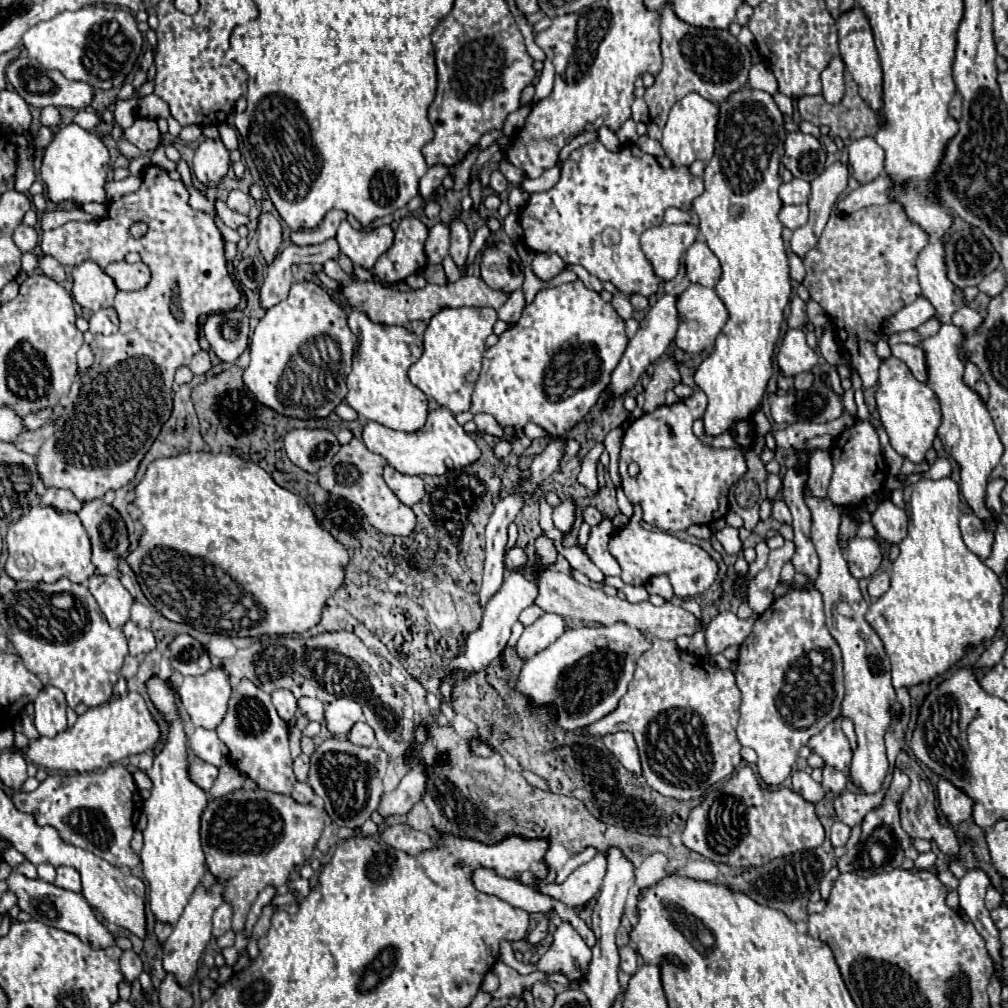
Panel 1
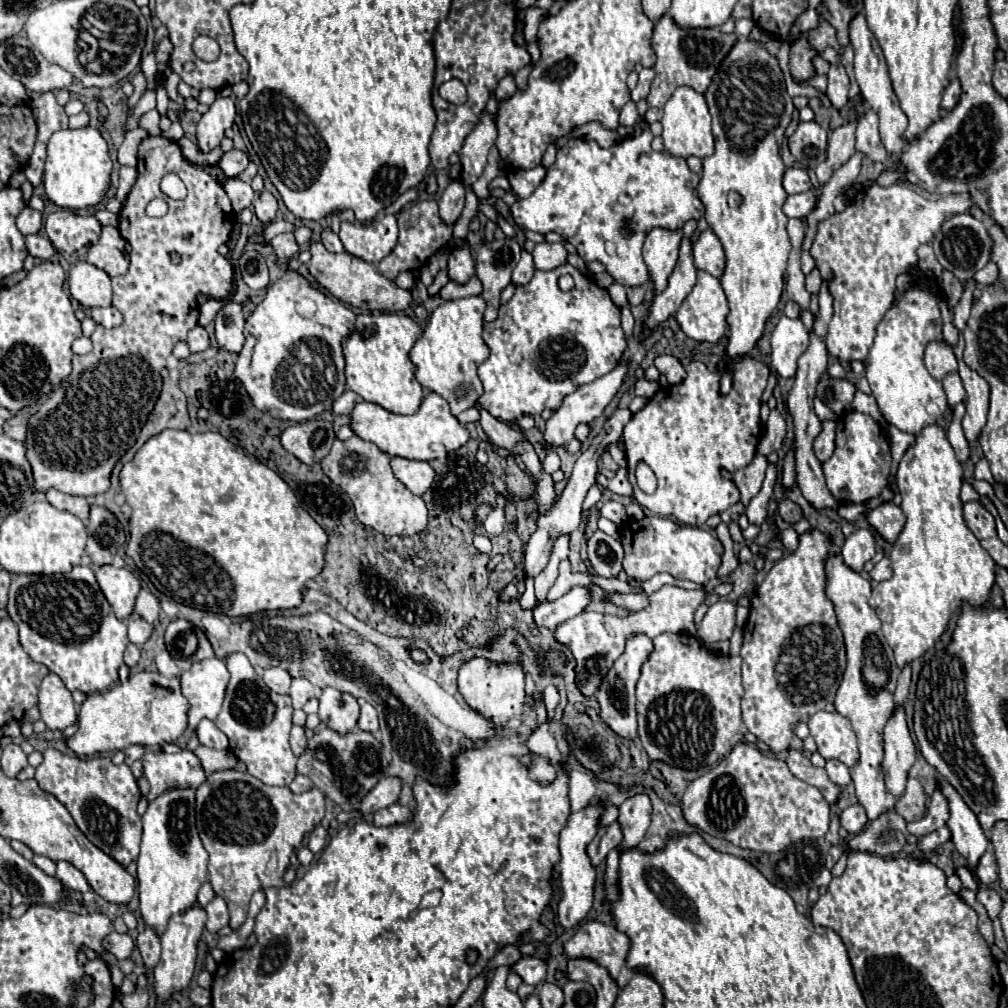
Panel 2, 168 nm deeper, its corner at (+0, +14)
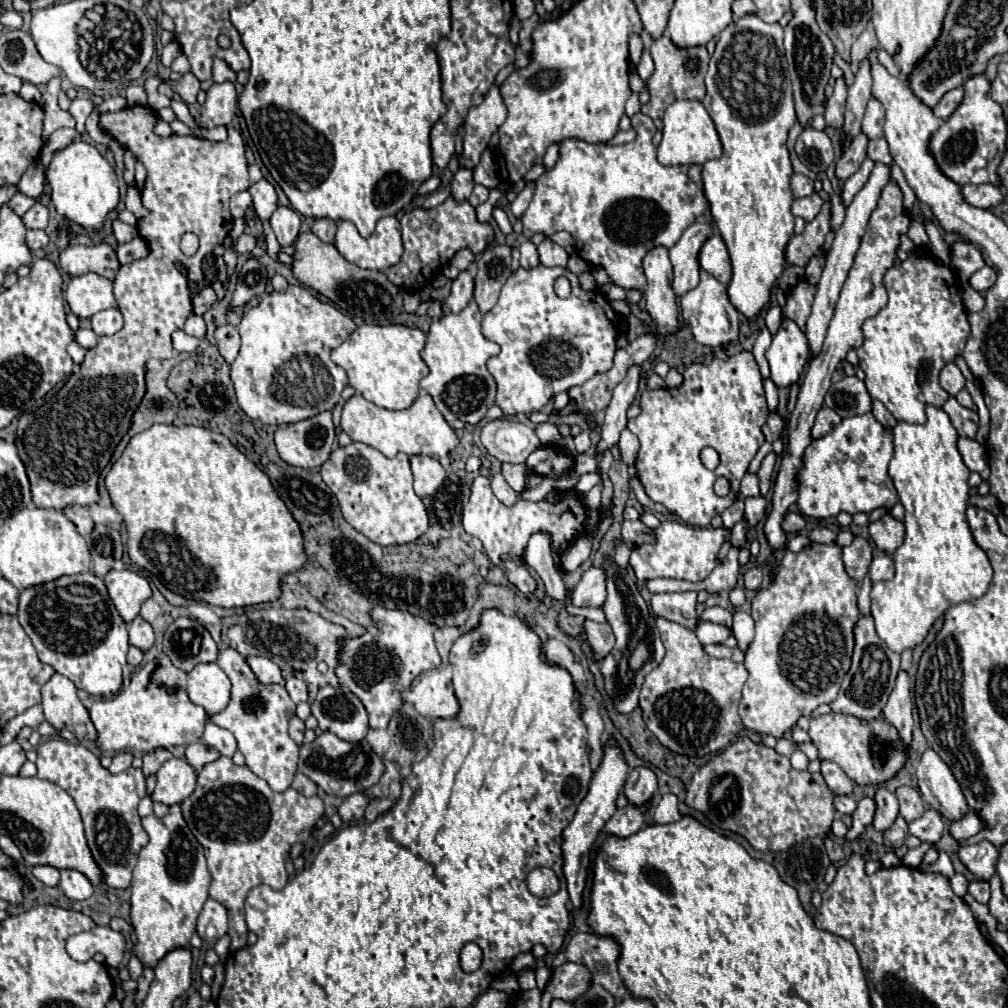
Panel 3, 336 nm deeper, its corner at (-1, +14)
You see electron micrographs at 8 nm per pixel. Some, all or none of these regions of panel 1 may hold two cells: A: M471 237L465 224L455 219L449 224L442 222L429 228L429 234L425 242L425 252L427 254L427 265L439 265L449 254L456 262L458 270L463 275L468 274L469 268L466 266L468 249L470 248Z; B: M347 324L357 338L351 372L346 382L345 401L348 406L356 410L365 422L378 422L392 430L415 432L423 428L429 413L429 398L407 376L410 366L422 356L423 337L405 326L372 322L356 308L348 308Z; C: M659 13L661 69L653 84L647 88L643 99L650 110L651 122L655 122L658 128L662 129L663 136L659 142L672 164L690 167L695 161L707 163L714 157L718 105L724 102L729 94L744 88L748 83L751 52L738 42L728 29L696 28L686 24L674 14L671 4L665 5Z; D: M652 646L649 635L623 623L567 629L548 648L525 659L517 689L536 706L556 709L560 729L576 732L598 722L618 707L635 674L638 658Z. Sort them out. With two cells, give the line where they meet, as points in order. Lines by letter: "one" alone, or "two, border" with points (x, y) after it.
A: two, border (450, 223), (450, 238), (449, 253)
B: one
C: two, border (717, 105), (699, 93), (686, 93), (669, 110), (663, 129)
D: one

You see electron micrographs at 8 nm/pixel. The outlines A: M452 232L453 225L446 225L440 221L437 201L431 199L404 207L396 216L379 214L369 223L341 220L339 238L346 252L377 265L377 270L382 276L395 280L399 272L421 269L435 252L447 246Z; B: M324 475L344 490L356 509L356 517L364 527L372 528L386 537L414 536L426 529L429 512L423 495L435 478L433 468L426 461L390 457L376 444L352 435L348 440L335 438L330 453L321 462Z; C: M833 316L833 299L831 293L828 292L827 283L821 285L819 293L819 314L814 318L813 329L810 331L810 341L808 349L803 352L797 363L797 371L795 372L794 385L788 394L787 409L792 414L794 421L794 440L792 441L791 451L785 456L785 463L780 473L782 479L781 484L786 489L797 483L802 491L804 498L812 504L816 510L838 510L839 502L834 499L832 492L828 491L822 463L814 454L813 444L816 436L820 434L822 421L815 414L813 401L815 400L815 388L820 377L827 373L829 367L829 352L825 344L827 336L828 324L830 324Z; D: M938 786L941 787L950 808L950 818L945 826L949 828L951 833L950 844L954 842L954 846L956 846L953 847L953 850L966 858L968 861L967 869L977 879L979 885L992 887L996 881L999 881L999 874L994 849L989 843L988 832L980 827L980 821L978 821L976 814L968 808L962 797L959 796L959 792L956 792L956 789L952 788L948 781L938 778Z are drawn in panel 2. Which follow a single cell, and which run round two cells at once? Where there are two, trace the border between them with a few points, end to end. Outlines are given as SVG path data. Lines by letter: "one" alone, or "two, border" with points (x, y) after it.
A: two, border (396, 216), (398, 228), (396, 242), (391, 250), (376, 264)
B: two, border (391, 457), (389, 459), (391, 472), (413, 493), (422, 497)
C: two, border (791, 450), (794, 455), (795, 481)
D: two, border (990, 846), (977, 861), (975, 877)

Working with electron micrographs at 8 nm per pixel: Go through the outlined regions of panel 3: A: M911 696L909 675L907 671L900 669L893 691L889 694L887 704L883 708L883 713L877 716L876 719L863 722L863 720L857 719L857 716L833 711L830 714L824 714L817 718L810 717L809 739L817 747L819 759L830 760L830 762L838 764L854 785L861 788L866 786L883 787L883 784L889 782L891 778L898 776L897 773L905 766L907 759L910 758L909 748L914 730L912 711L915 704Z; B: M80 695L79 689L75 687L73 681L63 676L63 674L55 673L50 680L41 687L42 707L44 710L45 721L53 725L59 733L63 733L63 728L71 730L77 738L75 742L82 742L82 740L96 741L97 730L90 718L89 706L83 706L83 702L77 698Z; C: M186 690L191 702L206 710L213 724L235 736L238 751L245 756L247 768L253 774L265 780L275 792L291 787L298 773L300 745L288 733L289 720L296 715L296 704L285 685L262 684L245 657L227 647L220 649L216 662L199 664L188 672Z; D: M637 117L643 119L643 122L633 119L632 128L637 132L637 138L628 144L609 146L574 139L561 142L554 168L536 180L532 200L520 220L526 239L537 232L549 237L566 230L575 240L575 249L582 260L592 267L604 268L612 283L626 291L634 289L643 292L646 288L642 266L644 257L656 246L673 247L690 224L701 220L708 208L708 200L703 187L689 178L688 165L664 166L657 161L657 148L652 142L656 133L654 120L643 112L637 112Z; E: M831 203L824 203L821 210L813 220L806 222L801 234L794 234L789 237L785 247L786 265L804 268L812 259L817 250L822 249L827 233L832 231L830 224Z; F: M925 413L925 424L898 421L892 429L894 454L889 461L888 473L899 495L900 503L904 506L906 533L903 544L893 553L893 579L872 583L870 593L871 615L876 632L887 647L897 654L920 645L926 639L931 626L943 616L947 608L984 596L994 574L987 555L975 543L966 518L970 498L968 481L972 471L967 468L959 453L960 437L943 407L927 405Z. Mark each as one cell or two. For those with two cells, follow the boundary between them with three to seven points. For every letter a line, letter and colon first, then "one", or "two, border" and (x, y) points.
A: two, border (883, 714), (896, 729), (902, 742), (908, 748)
B: one
C: two, border (216, 662), (231, 684), (230, 698), (221, 711), (217, 711), (209, 718)
D: one
E: one
F: one

